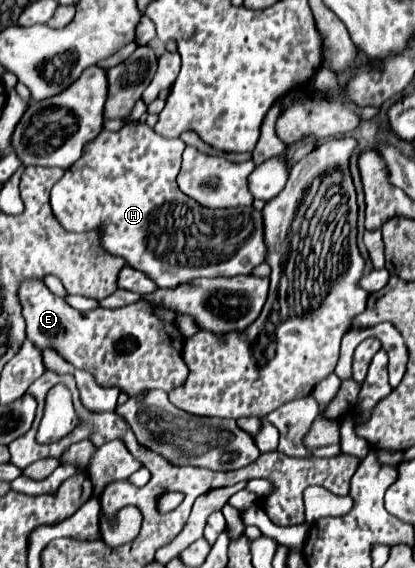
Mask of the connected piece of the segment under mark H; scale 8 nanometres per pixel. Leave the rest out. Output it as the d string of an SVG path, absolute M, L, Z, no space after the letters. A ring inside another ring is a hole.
M141 122L119 132L103 130L53 186L55 218L69 232L99 228L105 250L145 272L159 288L175 288L193 278L251 274L267 256L261 212L253 206L211 210L181 194L175 178L183 150L183 140L167 140Z

